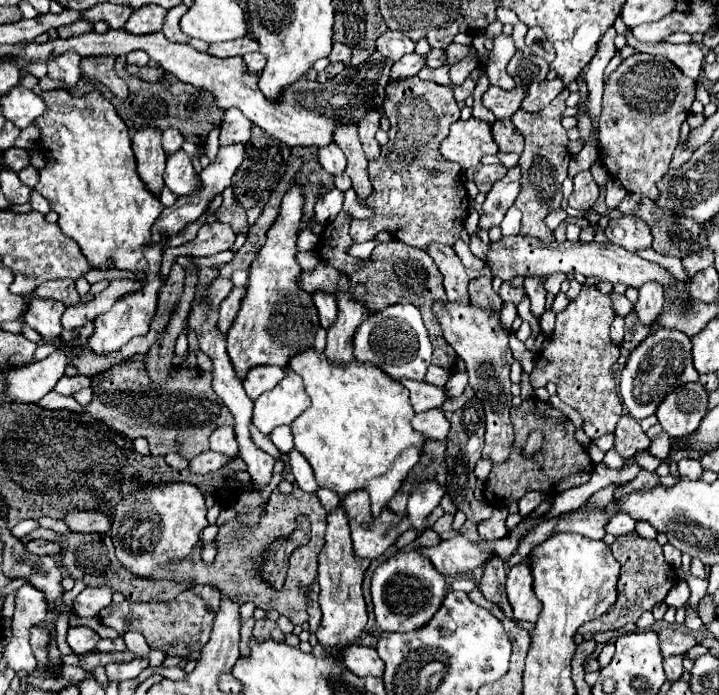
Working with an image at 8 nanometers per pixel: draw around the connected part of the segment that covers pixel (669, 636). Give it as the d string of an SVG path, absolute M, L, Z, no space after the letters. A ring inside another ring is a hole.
M663 628L659 632L659 648L661 648L663 658L667 658L671 654L685 654L695 644L697 644L697 640L691 634L679 632L675 628Z

